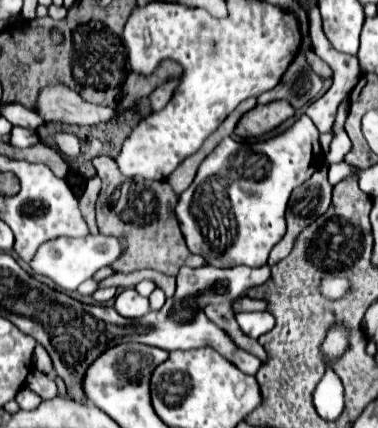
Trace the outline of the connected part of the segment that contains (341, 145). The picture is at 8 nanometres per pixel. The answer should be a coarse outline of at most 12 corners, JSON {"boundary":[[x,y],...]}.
{"boundary":[[348,102],[336,114],[336,136],[330,142],[326,162],[342,162],[352,144],[344,130]]}

